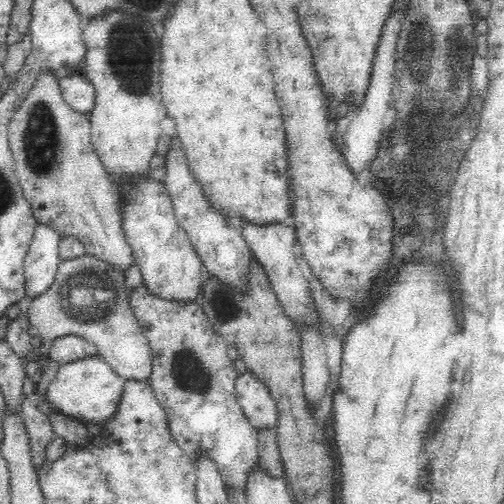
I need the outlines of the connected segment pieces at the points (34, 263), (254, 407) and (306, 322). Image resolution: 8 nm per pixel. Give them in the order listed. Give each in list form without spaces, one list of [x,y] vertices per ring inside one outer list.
[[[39,224],[36,234],[24,258],[24,290],[31,299],[43,295],[54,282],[60,257],[56,247],[60,237],[55,231],[44,224]]]
[[[246,370],[238,375],[235,389],[238,404],[254,429],[259,431],[277,428],[276,403],[264,383]]]
[[[244,223],[240,226],[242,226],[243,236],[246,237],[248,246],[255,254],[257,262],[261,264],[262,270],[266,273],[271,282],[271,287],[276,293],[278,301],[280,301],[280,305],[292,319],[296,330],[300,332],[304,329],[310,329],[310,331],[318,331],[318,335],[324,336],[323,321],[320,319],[320,313],[316,308],[310,284],[298,268],[297,256],[293,251],[293,246],[297,241],[295,230],[282,223],[274,223],[272,226],[255,226],[255,224]]]

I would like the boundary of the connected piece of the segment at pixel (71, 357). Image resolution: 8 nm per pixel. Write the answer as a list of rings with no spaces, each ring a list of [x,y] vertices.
[[[78,335],[61,336],[50,343],[48,356],[60,365],[86,357],[100,357],[96,344]]]

